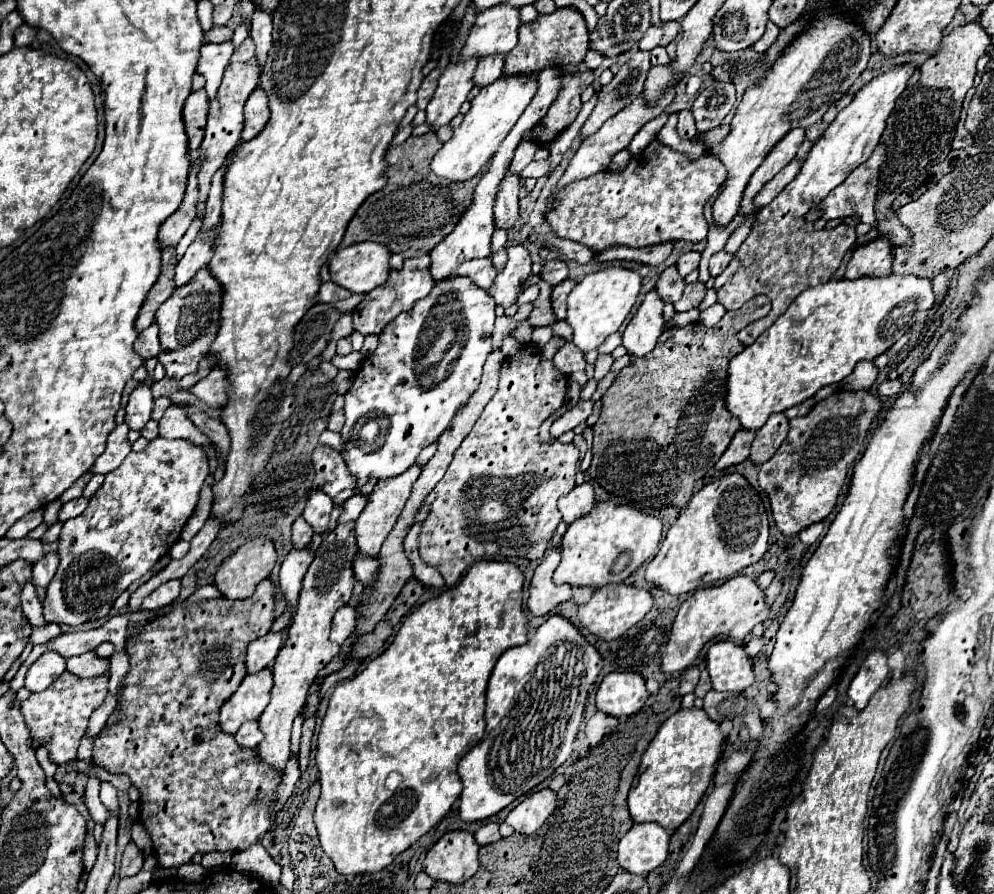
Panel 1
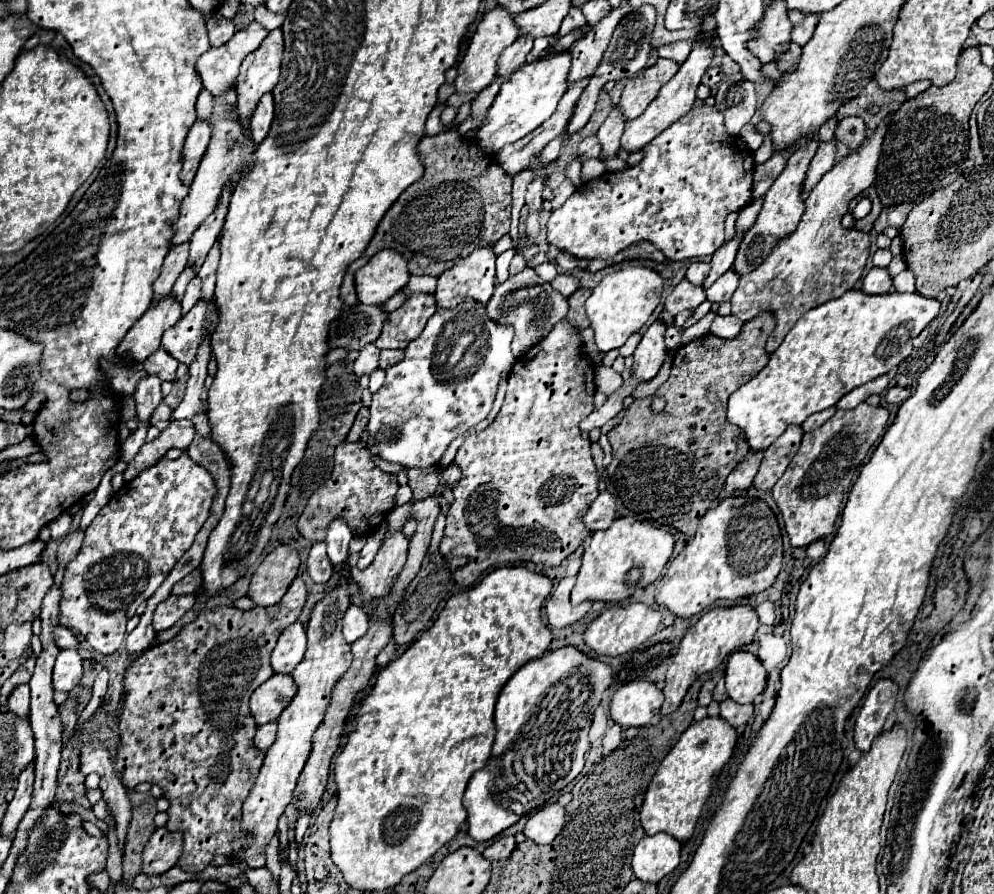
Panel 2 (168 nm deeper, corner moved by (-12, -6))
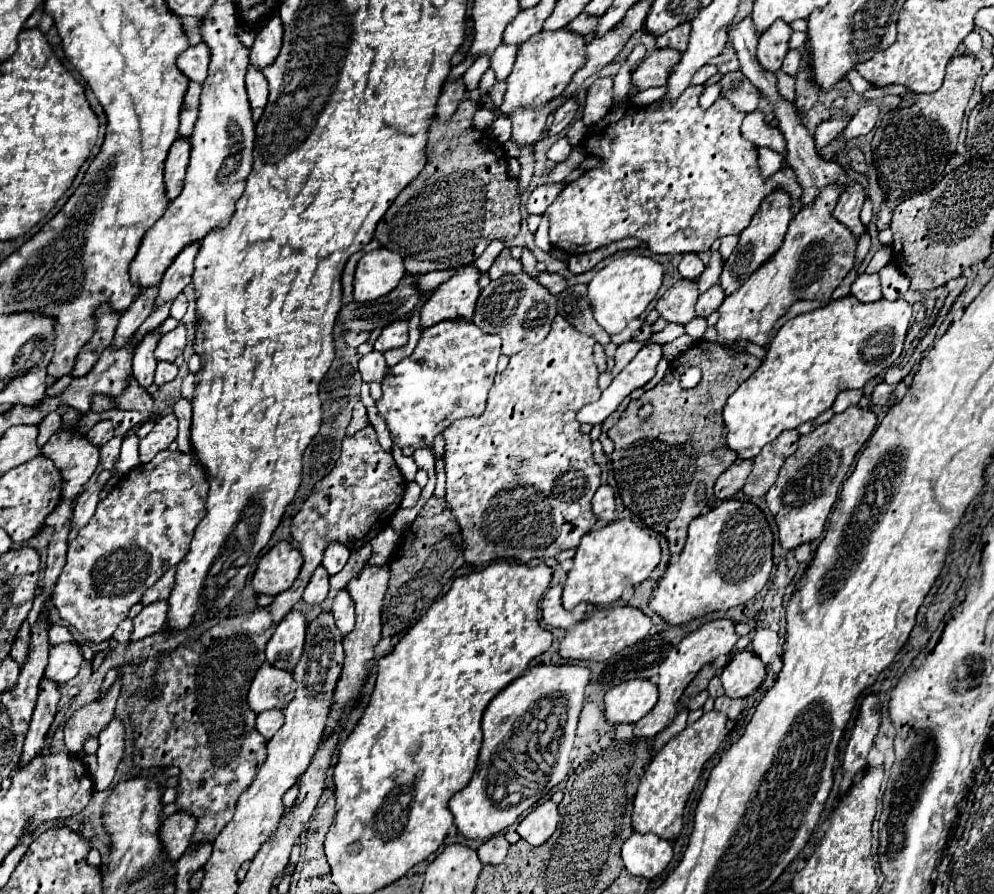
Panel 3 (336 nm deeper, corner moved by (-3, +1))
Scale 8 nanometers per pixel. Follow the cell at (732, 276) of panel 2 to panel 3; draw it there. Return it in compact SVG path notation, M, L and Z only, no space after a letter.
M719 284L713 286L713 288L709 288L705 294L699 296L697 306L695 306L695 316L697 316L697 318L707 318L711 312L715 312L715 310L721 306L723 298L725 298L725 294L723 294L723 290L719 288Z

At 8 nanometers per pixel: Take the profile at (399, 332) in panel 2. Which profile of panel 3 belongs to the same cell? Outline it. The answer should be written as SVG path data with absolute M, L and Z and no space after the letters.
M401 320L393 322L381 332L381 336L375 340L375 350L387 352L393 348L401 348L405 344L407 344L407 320Z

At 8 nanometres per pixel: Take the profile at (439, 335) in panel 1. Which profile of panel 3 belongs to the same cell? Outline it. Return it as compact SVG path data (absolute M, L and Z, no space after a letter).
M439 322L423 330L415 352L389 368L383 398L377 402L391 438L401 448L429 448L433 438L455 420L483 414L499 356L499 336L481 332L473 322Z

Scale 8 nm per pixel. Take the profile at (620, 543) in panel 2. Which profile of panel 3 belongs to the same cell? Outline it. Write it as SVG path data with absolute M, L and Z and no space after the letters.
M615 520L605 528L591 530L581 538L573 558L573 568L567 574L567 582L563 586L563 606L571 610L581 602L595 606L607 606L615 602L621 598L625 588L649 578L649 574L659 564L659 556L659 542L649 534L649 530L639 528L631 520Z

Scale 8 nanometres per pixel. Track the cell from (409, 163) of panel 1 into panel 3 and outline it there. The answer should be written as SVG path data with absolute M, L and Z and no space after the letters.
M465 94L451 120L445 122L433 120L427 144L429 156L427 166L397 196L387 214L377 224L375 240L379 240L385 248L401 254L401 258L405 260L407 274L419 276L433 270L451 270L467 266L473 260L477 260L493 240L505 242L519 234L521 228L519 182L515 178L509 178L507 174L507 156L503 146L495 142L487 130L477 130L473 126L473 116L477 110L479 104Z

